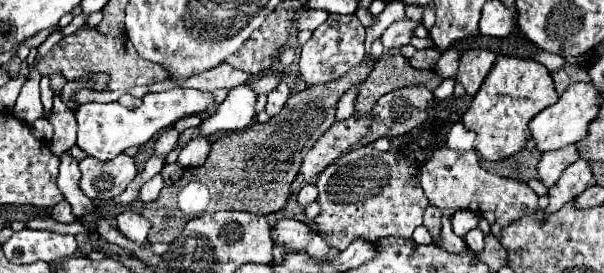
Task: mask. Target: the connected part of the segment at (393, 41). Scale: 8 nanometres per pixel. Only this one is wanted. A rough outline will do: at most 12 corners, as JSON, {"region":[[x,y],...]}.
{"region":[[403,18],[383,32],[385,50],[411,42],[421,22]]}

